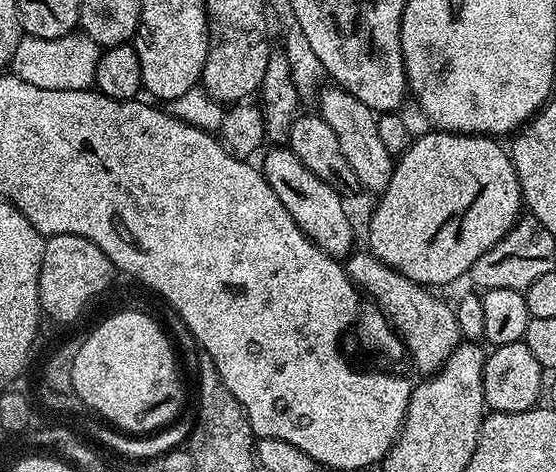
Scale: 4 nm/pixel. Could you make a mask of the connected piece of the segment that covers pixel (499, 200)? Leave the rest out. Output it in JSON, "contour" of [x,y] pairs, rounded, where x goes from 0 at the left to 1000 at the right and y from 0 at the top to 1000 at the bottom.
{"contour":[[[775,273],[770,286],[761,286],[745,297],[739,314],[728,326],[716,331],[710,362],[703,371],[703,381],[696,398],[680,415],[682,432],[674,439],[674,449],[667,456],[667,475],[660,481],[660,515],[665,538],[673,540],[696,566],[718,574],[728,587],[736,587],[746,600],[773,604],[777,610],[790,612],[795,600],[811,600],[817,591],[826,591],[842,581],[847,564],[858,553],[858,544],[865,544],[879,528],[887,528],[887,519],[894,519],[894,511],[901,511],[917,494],[921,481],[926,479],[935,462],[935,443],[942,436],[939,403],[933,398],[932,367],[919,341],[914,314],[903,311],[896,292],[879,286],[827,286],[815,278],[793,278]]]}

